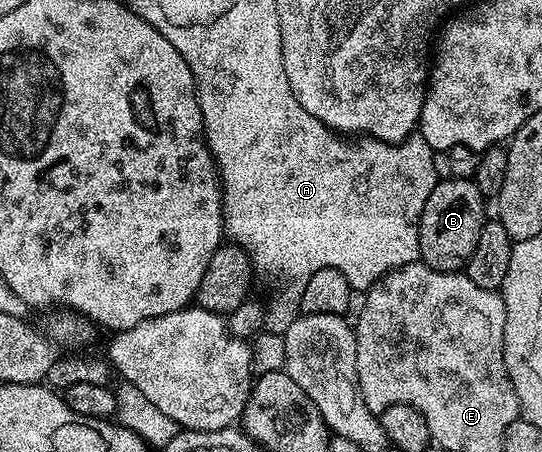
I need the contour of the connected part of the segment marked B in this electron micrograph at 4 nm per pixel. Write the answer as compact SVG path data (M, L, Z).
M474 179L435 183L419 219L419 260L433 270L463 272L477 246L477 238L481 238L485 223L483 204L485 197L477 190Z

